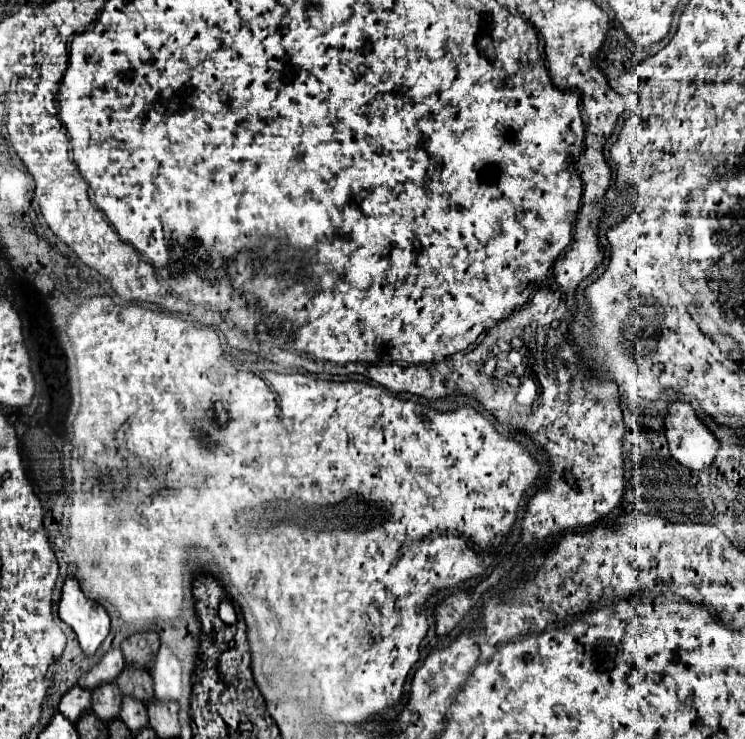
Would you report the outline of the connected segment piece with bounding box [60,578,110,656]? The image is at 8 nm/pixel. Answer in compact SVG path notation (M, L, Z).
M68 578L62 588L60 620L76 632L80 648L86 656L92 656L110 632L110 618L106 610L86 598L74 578Z

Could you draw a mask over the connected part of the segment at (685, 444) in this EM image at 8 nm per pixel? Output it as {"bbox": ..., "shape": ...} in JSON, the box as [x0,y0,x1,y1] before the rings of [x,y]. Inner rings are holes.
{"bbox":[666,402,720,470],"shape":[[[674,402],[666,416],[668,450],[674,460],[690,470],[710,470],[720,442],[692,412],[688,402]]]}

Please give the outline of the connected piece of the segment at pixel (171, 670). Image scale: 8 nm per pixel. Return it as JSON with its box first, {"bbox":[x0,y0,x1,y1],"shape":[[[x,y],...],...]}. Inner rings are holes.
{"bbox":[152,644,182,700],"shape":[[[162,644],[152,668],[156,700],[180,700],[182,696],[182,668],[180,660]]]}

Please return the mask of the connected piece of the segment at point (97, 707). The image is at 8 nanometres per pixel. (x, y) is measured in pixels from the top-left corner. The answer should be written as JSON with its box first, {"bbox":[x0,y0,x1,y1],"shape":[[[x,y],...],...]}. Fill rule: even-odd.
{"bbox":[92,682,122,722],"shape":[[[112,682],[110,686],[102,686],[102,690],[92,692],[92,712],[102,722],[116,720],[120,716],[120,710],[122,710],[122,694],[116,682]]]}

